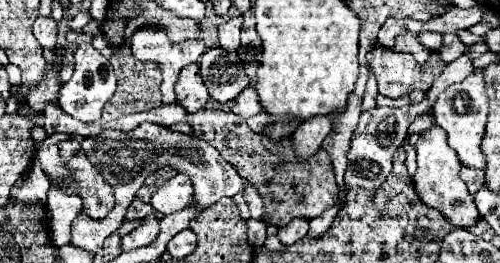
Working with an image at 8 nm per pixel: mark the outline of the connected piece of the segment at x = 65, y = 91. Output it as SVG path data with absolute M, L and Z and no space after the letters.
M80 43L76 53L76 67L74 67L74 75L68 83L64 83L58 91L58 101L60 107L70 113L74 119L84 121L84 123L92 123L96 119L102 117L102 107L104 103L114 95L116 91L116 77L114 77L114 69L110 65L108 59L102 59L102 53L96 51L92 47L92 43Z

